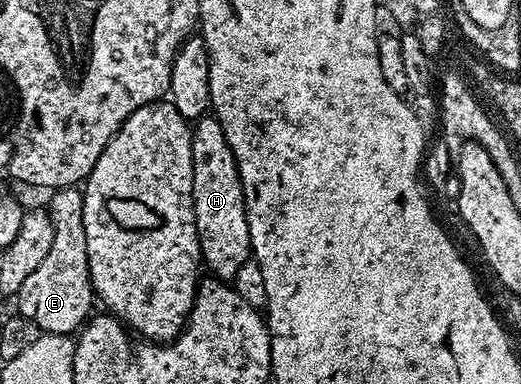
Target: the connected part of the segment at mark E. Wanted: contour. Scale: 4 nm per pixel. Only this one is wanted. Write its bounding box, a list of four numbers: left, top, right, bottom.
[18,198,94,335]

